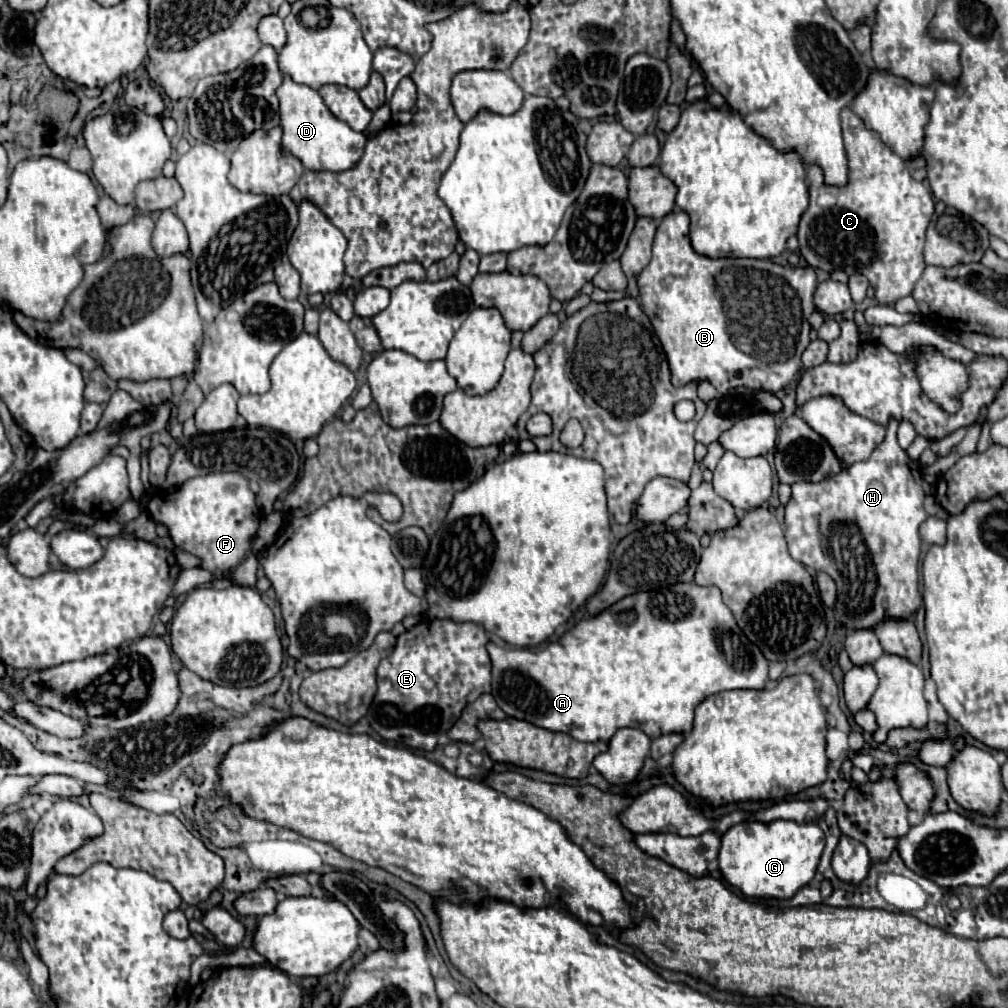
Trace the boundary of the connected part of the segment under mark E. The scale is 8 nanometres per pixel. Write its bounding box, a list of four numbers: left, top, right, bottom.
[366,618,490,750]

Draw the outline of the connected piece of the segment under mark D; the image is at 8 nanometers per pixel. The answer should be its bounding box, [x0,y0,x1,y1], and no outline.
[276,74,366,172]

